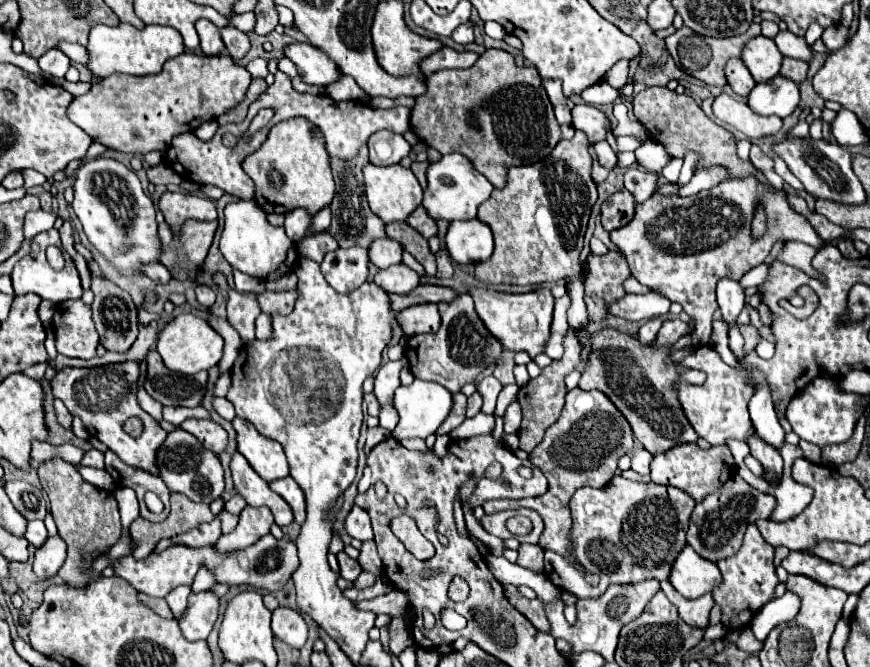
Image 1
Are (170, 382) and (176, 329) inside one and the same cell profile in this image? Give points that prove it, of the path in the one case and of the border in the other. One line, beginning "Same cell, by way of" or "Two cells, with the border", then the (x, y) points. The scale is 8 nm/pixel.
Two cells, with the border (155, 350), (160, 354), (163, 364), (170, 371), (183, 373), (184, 375), (195, 375), (200, 371), (207, 370)

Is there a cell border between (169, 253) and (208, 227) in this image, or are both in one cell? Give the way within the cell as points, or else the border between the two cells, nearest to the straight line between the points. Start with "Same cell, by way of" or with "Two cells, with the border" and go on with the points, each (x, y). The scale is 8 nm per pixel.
Same cell, by way of (192, 243)

